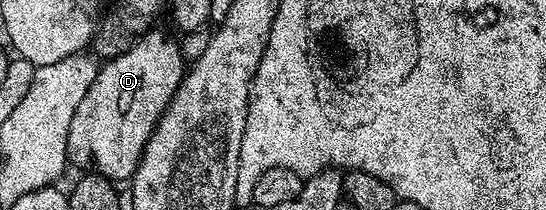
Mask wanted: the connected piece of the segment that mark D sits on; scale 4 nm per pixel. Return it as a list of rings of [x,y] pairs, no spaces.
[[[152,27],[121,55],[110,58],[100,64],[97,79],[93,79],[93,87],[85,91],[85,99],[73,114],[73,123],[69,123],[69,139],[67,140],[67,159],[72,166],[80,165],[80,170],[97,172],[109,178],[113,183],[126,182],[134,177],[135,168],[143,154],[143,149],[151,137],[151,132],[163,118],[167,104],[179,90],[185,72],[183,53],[179,45],[160,27]]]

